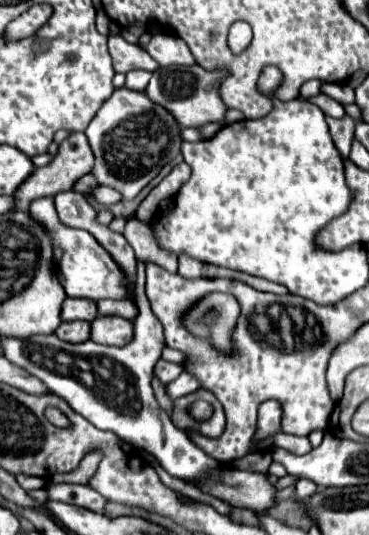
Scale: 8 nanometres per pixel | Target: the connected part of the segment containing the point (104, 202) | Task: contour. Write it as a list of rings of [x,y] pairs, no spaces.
[[[96,187],[94,191],[92,191],[92,195],[96,197],[96,201],[102,205],[102,207],[112,207],[114,203],[118,203],[120,201],[120,193],[118,191],[114,191],[114,189],[110,189],[110,187]]]

